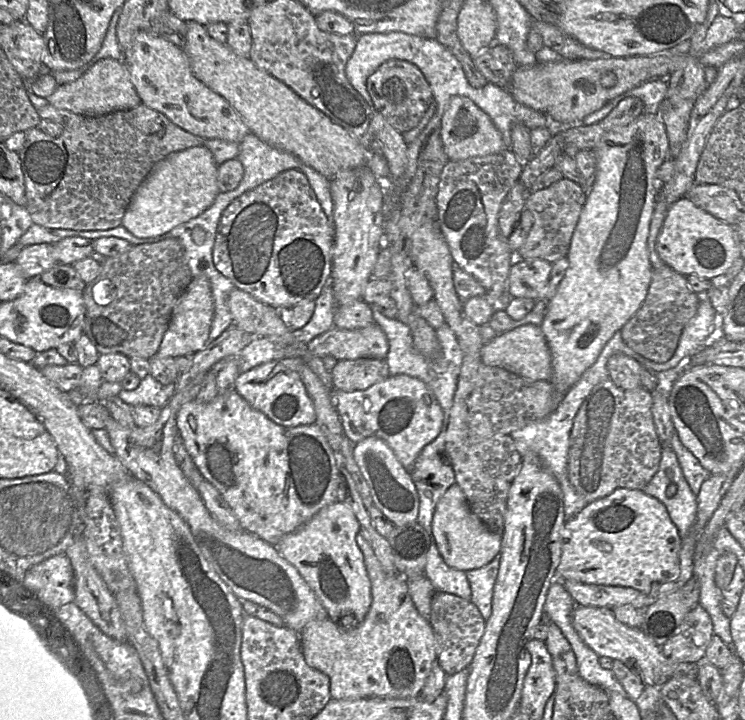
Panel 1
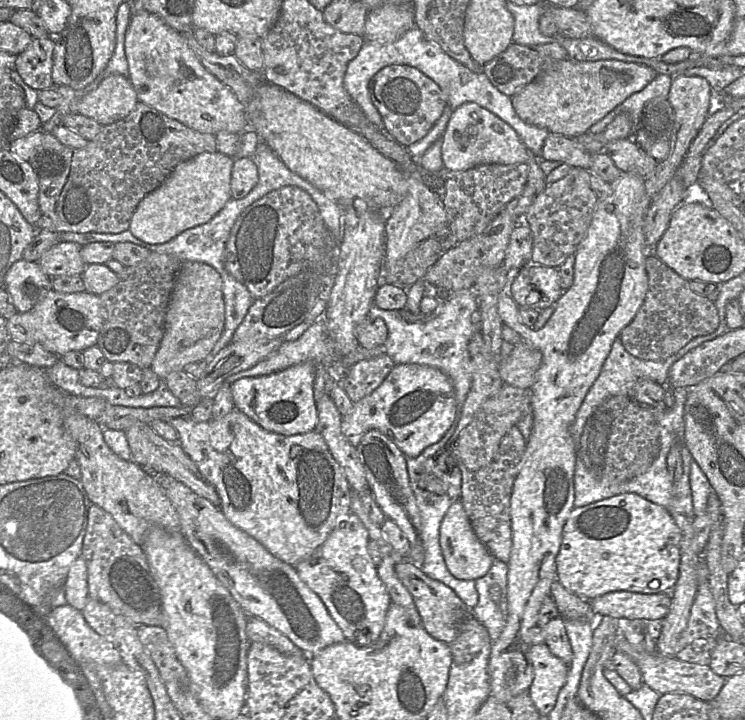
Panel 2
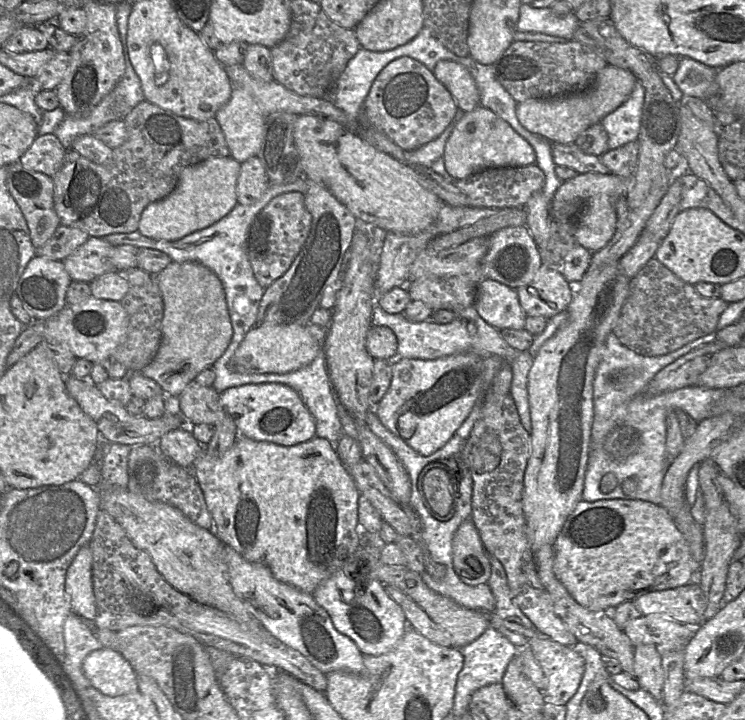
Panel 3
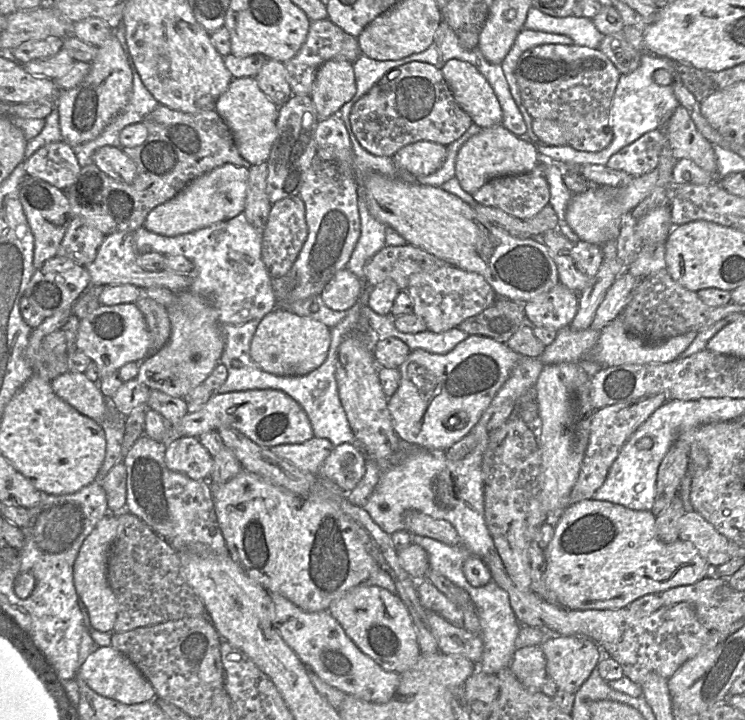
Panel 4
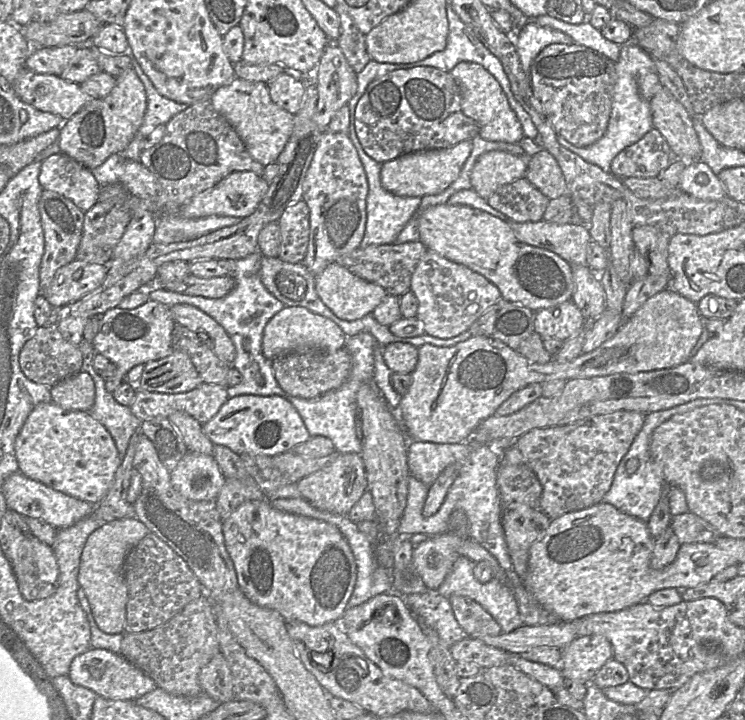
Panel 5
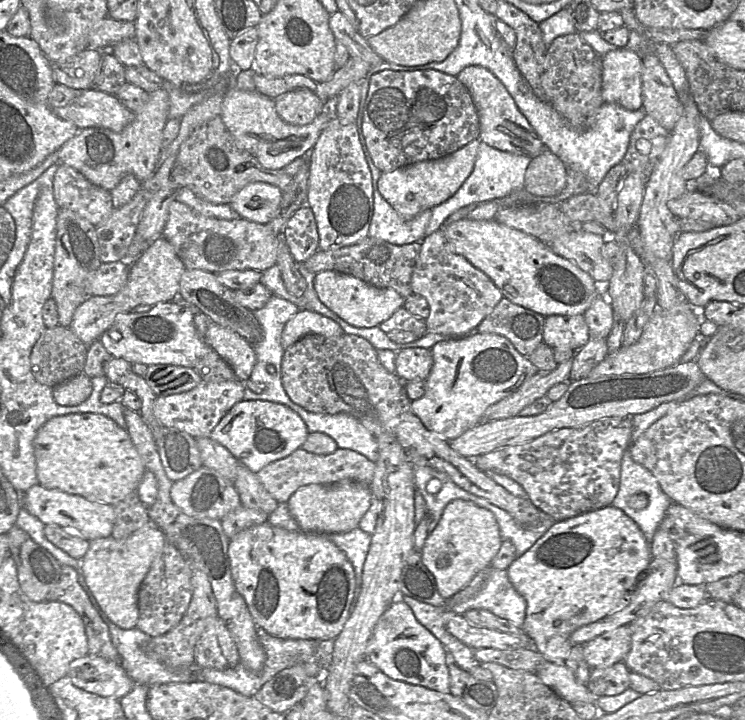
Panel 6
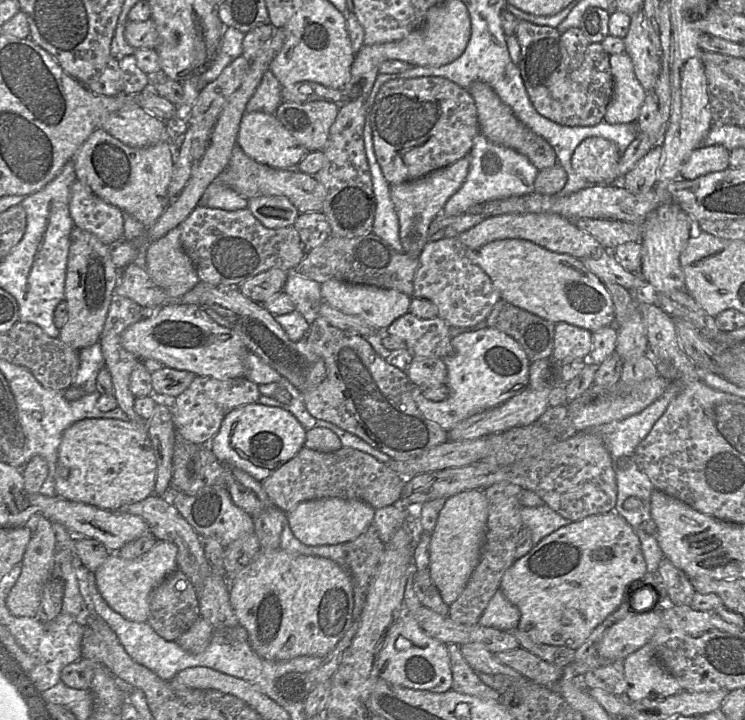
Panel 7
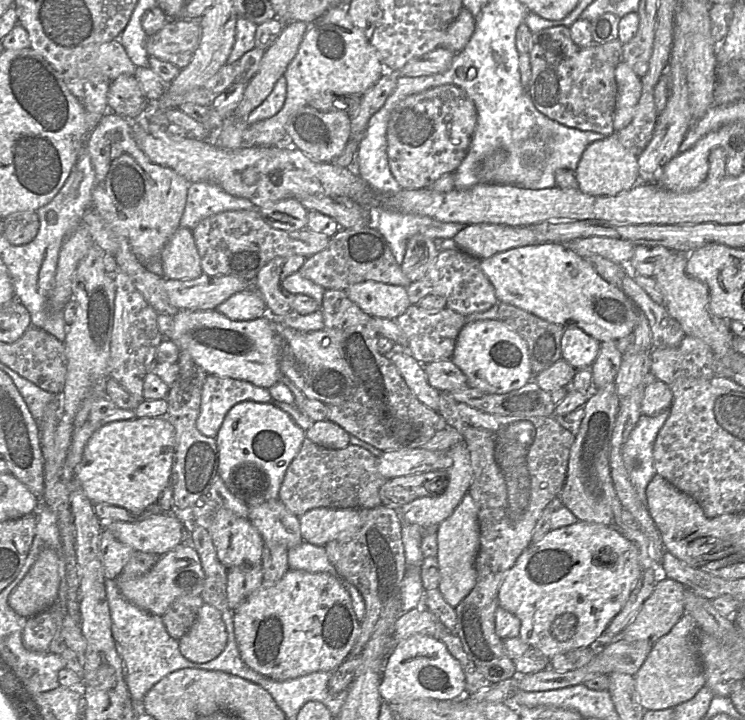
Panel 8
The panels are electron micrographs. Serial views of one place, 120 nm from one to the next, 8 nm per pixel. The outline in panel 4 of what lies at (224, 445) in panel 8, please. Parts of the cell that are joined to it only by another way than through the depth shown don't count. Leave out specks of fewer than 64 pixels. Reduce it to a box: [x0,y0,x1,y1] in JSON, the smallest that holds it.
[170,389,314,448]

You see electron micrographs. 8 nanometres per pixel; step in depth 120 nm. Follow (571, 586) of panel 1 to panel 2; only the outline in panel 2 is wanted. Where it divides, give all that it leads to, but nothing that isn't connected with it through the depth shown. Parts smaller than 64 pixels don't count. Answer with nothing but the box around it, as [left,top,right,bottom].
[589,591,672,620]

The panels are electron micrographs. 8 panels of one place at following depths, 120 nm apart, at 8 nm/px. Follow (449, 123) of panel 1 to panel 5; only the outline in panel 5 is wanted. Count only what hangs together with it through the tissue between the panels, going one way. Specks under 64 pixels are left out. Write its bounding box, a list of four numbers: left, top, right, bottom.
[470,150,528,200]

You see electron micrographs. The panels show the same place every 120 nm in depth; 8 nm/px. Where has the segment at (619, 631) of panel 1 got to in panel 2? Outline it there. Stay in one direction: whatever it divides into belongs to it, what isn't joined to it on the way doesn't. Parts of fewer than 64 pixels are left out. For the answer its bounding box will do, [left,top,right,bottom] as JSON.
[616,635,726,702]

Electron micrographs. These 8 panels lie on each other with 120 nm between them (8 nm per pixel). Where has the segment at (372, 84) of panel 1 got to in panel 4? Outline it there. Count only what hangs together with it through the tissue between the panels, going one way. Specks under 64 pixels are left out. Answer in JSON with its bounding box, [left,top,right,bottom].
[350,62,472,157]

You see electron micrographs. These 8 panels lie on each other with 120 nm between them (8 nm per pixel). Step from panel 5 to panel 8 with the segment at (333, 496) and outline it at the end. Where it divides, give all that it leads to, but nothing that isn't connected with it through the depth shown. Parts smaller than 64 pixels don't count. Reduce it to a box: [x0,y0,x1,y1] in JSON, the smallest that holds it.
[299,508,366,546]

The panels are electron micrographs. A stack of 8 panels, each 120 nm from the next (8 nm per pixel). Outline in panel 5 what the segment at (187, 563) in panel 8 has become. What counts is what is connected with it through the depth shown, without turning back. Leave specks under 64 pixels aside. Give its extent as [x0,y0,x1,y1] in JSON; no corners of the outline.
[78,517,149,633]

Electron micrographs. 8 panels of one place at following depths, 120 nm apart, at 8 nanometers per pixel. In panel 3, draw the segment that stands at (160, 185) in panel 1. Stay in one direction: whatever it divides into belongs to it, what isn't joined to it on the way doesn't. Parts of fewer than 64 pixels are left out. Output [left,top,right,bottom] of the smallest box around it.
[138,157,241,241]

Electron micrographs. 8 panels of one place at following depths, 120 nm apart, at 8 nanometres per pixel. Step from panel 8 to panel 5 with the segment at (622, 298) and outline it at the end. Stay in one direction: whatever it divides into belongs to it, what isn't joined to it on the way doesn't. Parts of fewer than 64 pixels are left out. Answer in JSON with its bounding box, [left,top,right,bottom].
[417,204,575,311]

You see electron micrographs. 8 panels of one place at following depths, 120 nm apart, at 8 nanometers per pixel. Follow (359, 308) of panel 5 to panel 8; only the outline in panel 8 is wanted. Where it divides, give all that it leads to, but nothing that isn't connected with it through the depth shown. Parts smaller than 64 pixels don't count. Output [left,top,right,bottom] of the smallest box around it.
[345,281,411,320]

